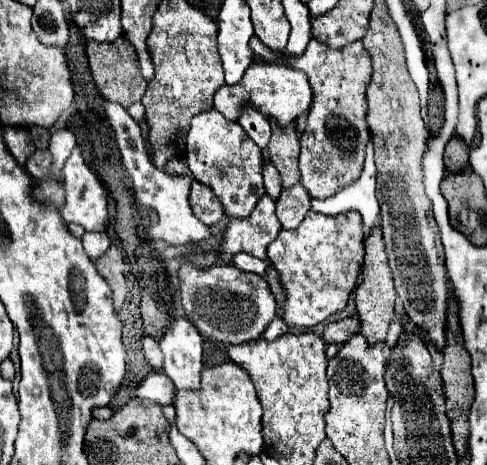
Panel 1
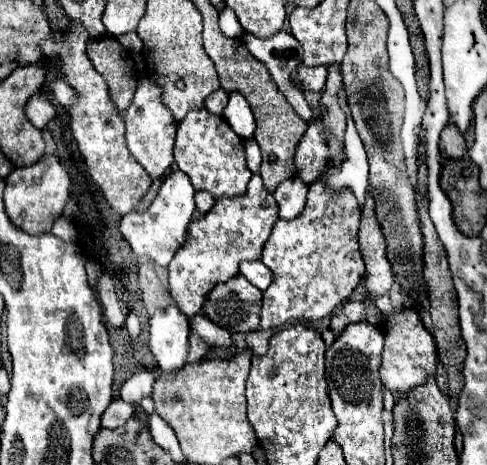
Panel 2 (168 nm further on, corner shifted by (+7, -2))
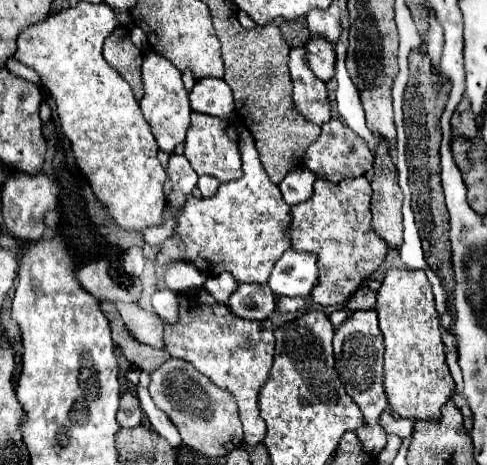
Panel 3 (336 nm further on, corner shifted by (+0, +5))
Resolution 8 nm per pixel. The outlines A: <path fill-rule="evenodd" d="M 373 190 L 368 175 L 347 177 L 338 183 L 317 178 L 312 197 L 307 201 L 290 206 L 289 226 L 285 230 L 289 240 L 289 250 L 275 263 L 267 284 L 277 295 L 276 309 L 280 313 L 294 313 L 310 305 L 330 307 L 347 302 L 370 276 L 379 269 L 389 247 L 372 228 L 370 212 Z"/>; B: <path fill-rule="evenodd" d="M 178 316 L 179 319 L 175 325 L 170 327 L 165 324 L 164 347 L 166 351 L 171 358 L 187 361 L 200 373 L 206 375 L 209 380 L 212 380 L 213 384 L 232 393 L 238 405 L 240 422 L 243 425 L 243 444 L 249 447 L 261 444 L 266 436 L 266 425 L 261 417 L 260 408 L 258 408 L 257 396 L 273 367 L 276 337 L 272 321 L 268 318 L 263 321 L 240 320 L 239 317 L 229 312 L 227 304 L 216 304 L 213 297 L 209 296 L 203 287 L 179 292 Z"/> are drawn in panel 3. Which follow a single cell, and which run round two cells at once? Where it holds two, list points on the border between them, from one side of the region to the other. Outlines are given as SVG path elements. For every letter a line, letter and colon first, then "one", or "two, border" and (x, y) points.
A: two, border (289, 250), (310, 252), (312, 254), (316, 259), (316, 281), (306, 296), (277, 296)
B: one

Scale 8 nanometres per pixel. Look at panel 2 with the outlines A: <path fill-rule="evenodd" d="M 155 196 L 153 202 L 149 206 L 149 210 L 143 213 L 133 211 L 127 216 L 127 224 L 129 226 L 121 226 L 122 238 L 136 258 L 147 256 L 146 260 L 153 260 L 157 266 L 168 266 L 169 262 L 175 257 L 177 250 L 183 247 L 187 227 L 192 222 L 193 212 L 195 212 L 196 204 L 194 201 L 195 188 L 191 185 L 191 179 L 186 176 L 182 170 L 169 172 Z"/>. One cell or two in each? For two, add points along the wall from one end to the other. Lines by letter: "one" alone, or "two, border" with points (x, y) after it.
A: one

